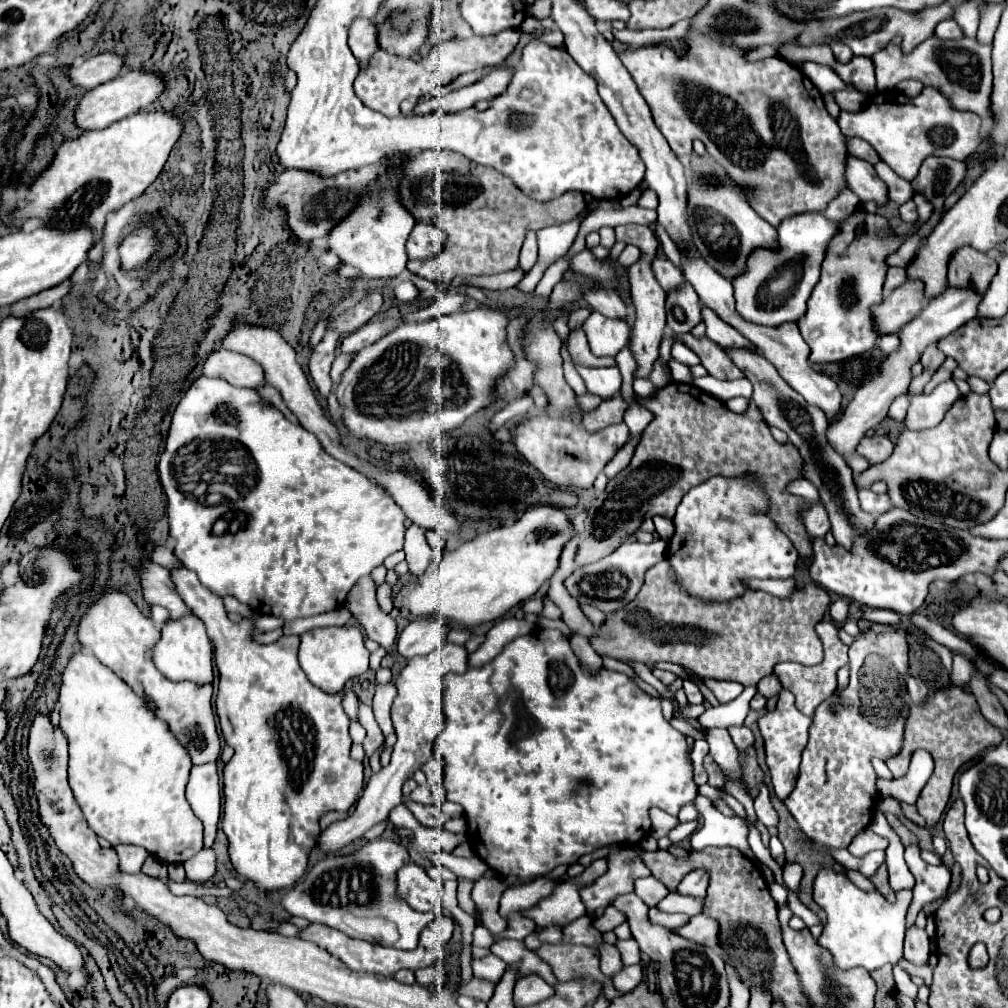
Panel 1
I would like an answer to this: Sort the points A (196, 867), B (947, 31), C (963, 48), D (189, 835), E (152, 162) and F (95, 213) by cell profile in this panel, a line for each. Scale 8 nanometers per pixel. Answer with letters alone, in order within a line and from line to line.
A
B
C
D
E F

